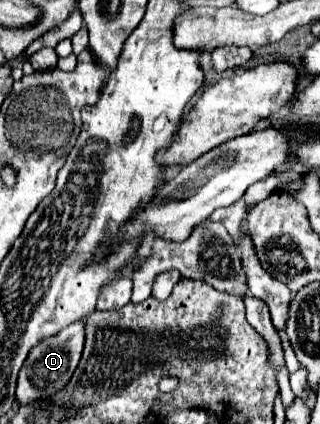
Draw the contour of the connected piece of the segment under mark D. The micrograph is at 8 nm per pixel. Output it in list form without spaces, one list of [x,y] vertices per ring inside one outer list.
[[[85,318],[75,320],[67,328],[59,330],[59,334],[49,336],[45,340],[41,340],[37,346],[33,346],[19,370],[17,400],[21,404],[33,404],[39,398],[49,398],[55,392],[63,390],[79,364],[79,358],[83,352],[83,342],[85,342]]]

